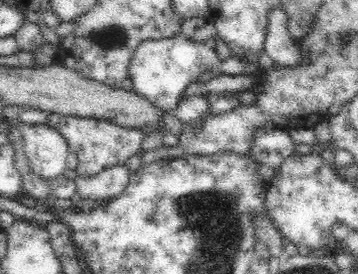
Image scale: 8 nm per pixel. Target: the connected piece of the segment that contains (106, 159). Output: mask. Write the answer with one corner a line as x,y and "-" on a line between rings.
50,114
45,124
64,137
69,152
76,152
79,160
76,171
78,176
83,178
96,176
96,173
111,166
124,165
128,158
142,151
141,142
145,135
143,129
122,128
106,118

